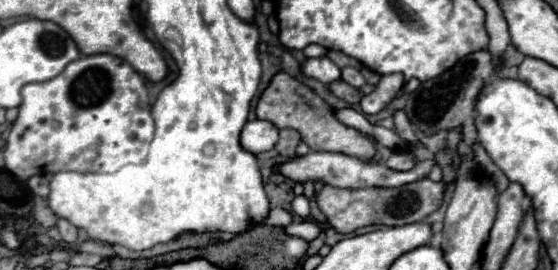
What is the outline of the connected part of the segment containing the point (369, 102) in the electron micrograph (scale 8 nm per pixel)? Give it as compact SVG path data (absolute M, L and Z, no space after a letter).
M400 73L384 75L384 77L380 79L380 83L376 85L376 89L360 101L362 111L368 113L368 115L380 113L380 111L396 97L396 93L404 87L404 83L406 83L406 79L404 79L404 75L400 75Z

